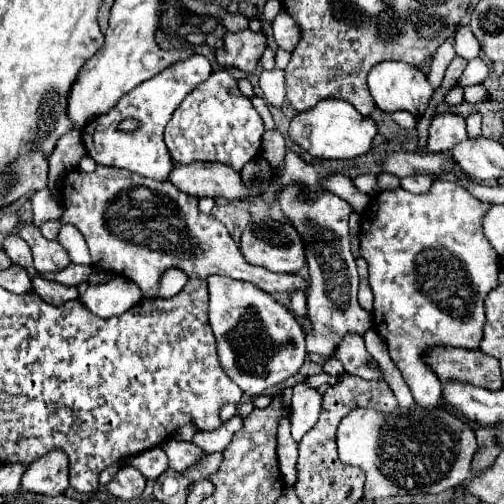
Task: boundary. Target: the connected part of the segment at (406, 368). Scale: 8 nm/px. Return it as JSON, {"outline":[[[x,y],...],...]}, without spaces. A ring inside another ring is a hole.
{"outline":[[[434,180],[428,192],[410,194],[402,188],[380,192],[362,212],[360,254],[368,262],[370,288],[374,294],[374,330],[386,340],[390,358],[404,376],[404,382],[414,394],[414,402],[424,410],[440,410],[440,380],[424,366],[422,354],[430,346],[456,346],[476,350],[482,340],[484,298],[496,288],[500,258],[486,240],[480,218],[486,204],[470,196],[456,182]]]}

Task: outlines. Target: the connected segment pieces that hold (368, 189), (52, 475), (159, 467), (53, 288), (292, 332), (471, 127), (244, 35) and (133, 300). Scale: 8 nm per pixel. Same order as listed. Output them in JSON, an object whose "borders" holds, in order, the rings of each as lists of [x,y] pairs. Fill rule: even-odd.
{"borders":[[[[364,174],[364,176],[356,176],[354,178],[354,186],[364,194],[372,194],[374,192],[374,184],[376,184],[376,174]]],[[[52,450],[44,458],[32,462],[22,474],[24,492],[60,496],[68,490],[68,458],[60,450]]],[[[160,446],[146,450],[144,454],[136,454],[136,458],[128,460],[128,464],[140,470],[148,480],[156,480],[160,474],[168,470],[168,458]]],[[[34,276],[32,278],[32,290],[36,294],[40,294],[40,298],[44,298],[44,302],[52,304],[52,306],[62,306],[64,302],[68,300],[74,300],[78,298],[78,288],[72,288],[72,286],[64,286],[60,282],[52,282],[52,280],[46,280],[42,276]]],[[[224,276],[208,278],[208,290],[210,326],[216,336],[222,370],[246,396],[260,396],[264,390],[278,386],[300,370],[306,358],[304,332],[284,306],[264,290]],[[258,322],[262,328],[258,328]]],[[[470,112],[466,116],[466,126],[468,126],[468,136],[480,136],[480,112]]],[[[244,30],[238,34],[226,34],[224,50],[216,51],[216,59],[222,67],[238,68],[250,74],[256,68],[264,46],[266,46],[264,32],[254,34],[252,30]]],[[[116,276],[108,282],[90,284],[88,290],[80,296],[80,300],[100,318],[110,318],[122,314],[136,306],[142,296],[136,282]]]]}

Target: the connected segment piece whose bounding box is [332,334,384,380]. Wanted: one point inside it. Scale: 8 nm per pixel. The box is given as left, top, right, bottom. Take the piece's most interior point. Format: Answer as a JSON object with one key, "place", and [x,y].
{"place":[356,360]}

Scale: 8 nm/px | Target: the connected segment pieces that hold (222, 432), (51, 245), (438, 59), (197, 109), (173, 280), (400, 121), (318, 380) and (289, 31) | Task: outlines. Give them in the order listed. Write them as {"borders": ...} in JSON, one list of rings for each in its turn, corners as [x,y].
{"borders":[[[[234,416],[228,422],[224,422],[224,426],[220,430],[214,432],[196,432],[192,442],[202,448],[204,452],[224,452],[234,438],[234,434],[240,430],[242,426],[242,416]]],[[[20,222],[18,236],[30,246],[32,258],[34,258],[34,268],[40,274],[58,272],[58,270],[64,270],[70,264],[66,250],[56,240],[46,240],[38,226]]],[[[448,38],[448,40],[440,46],[440,50],[436,52],[436,56],[434,56],[432,64],[430,64],[428,80],[430,80],[430,84],[432,84],[434,90],[438,90],[440,82],[442,82],[442,78],[444,78],[444,72],[446,72],[446,68],[448,68],[448,64],[450,64],[450,62],[454,60],[454,56],[456,56],[456,52],[454,52],[454,48],[452,48],[452,40],[454,40],[454,38]]],[[[222,68],[212,72],[210,78],[196,86],[196,90],[192,90],[174,110],[172,120],[166,124],[164,142],[174,162],[220,162],[234,170],[242,170],[244,164],[261,154],[263,134],[264,122],[260,114],[250,98],[238,90],[236,78]]],[[[172,268],[172,270],[166,270],[160,278],[160,286],[158,286],[158,296],[160,298],[172,298],[176,296],[188,282],[188,276],[178,270],[178,268]]],[[[396,111],[391,114],[393,120],[404,129],[415,128],[420,118],[416,118],[416,116],[412,116],[409,112],[406,111]]],[[[325,373],[309,376],[305,379],[305,383],[314,389],[317,389],[323,384],[328,384],[328,386],[330,386],[330,384],[334,384],[334,382],[338,382],[338,378],[330,378],[330,376]]],[[[280,12],[276,18],[274,18],[274,24],[272,24],[272,34],[274,34],[274,40],[280,48],[292,52],[296,42],[300,40],[300,32],[294,24],[294,20],[286,14],[286,12]]]]}

